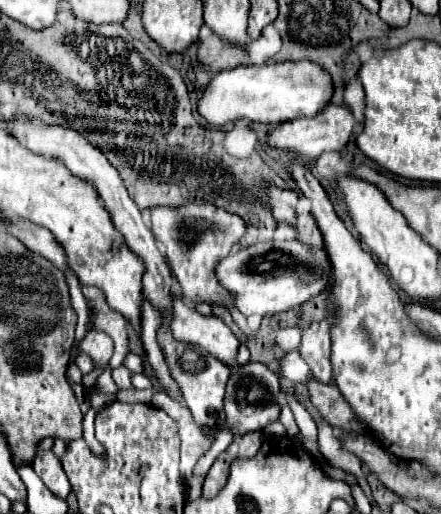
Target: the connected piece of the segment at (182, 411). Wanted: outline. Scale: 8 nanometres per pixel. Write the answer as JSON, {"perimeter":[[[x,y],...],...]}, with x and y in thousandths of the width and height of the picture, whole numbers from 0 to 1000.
{"perimeter":[[[351,765],[342,784],[351,792],[365,792],[374,804],[383,804],[401,819],[406,850],[410,850],[410,905],[406,905],[406,916],[410,916],[415,932],[429,932],[447,893],[478,870],[488,850],[465,842],[456,831],[447,831],[447,823],[438,823],[438,811],[429,807],[429,796],[415,792],[406,780],[383,776],[379,765]]]}

